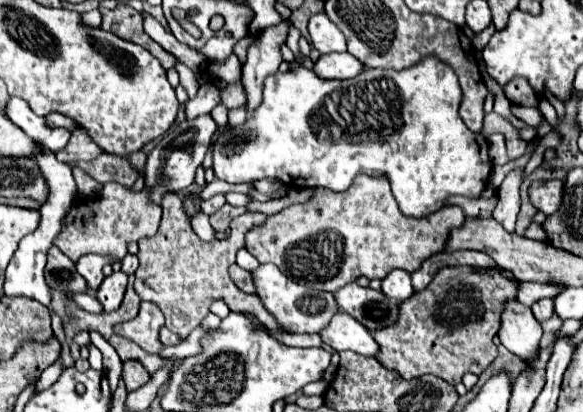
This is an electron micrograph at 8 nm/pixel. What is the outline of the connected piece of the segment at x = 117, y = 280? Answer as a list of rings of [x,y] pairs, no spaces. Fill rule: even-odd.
[[[117,271],[111,277],[103,279],[103,283],[97,289],[95,297],[101,301],[101,305],[105,307],[105,311],[115,311],[115,309],[119,309],[119,305],[123,301],[125,287],[127,287],[127,275],[123,275],[121,271]]]

